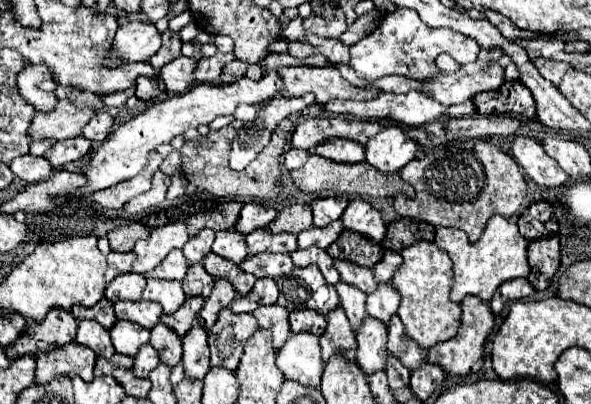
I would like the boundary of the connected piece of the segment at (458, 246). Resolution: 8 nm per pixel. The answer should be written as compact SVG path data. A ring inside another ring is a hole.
M493 216L487 222L485 232L481 238L471 244L465 236L463 230L455 228L435 228L435 244L449 254L453 260L453 284L451 284L451 294L449 298L457 304L465 296L477 296L483 302L489 302L495 290L515 278L527 278L529 276L529 264L527 264L527 246L529 242L523 240L523 236L517 230L517 222L513 218L503 218L503 216Z

